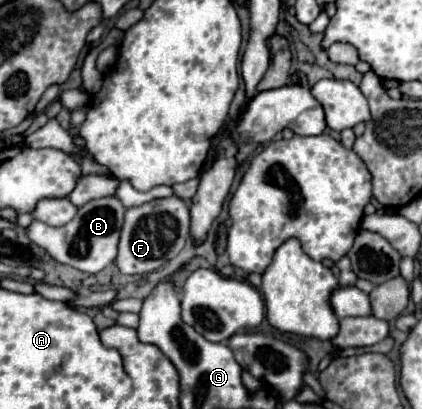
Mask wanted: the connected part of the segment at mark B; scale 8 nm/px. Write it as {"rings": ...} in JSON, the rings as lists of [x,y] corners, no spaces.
{"rings":[[[116,196],[98,198],[78,208],[76,216],[68,224],[48,226],[40,220],[34,220],[26,228],[26,234],[34,244],[44,248],[54,260],[68,264],[76,270],[88,272],[88,274],[96,274],[116,260],[116,248],[120,242],[120,228],[122,228],[124,212],[126,208],[124,204],[120,204],[120,200],[116,200]]]}

